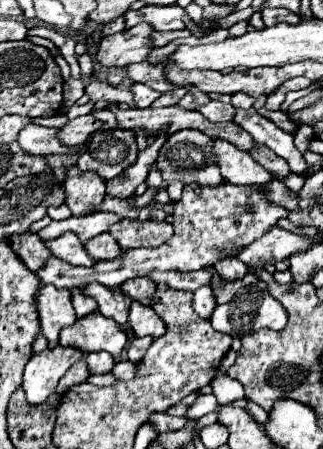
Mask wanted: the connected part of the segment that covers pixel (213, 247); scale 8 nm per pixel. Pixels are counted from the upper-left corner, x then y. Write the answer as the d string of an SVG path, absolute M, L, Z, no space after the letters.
M218 184L218 186L200 186L200 194L196 194L198 186L186 186L182 198L176 202L172 212L172 226L174 236L160 248L134 248L128 250L124 256L118 256L108 262L96 262L90 268L72 266L58 258L50 258L46 266L38 272L42 284L54 284L56 288L74 288L86 286L90 282L104 284L108 288L116 288L126 280L144 278L152 270L178 270L178 272L192 272L214 266L218 260L234 256L234 250L242 250L250 242L258 240L266 230L274 228L280 218L288 216L288 210L282 206L274 206L262 190L254 190L252 186L232 186L232 184Z

